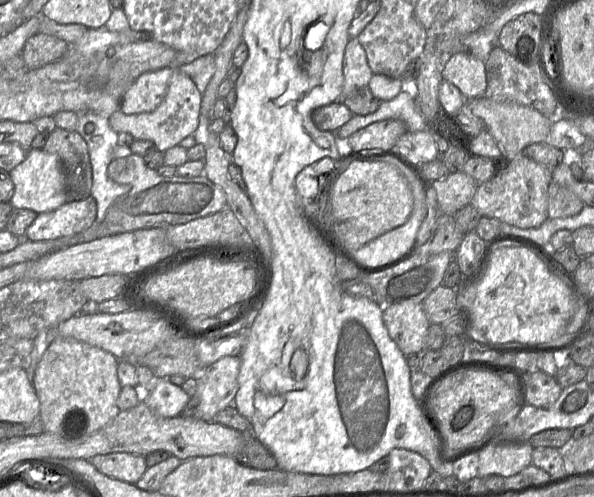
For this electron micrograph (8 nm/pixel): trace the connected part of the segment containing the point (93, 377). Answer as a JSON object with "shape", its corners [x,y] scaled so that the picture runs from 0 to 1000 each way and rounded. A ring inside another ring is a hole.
{"shape":[[[125,680],[91,682],[57,759],[74,865],[116,889],[138,889],[190,845],[204,827],[197,815],[205,783],[197,753],[199,728],[189,710]]]}

